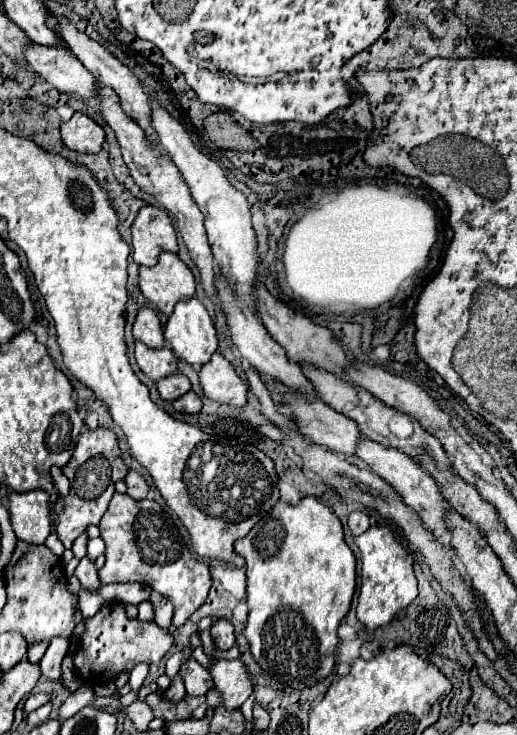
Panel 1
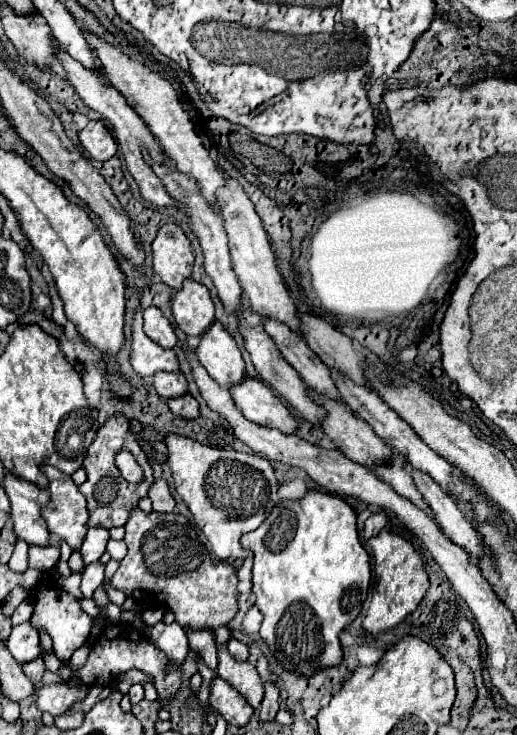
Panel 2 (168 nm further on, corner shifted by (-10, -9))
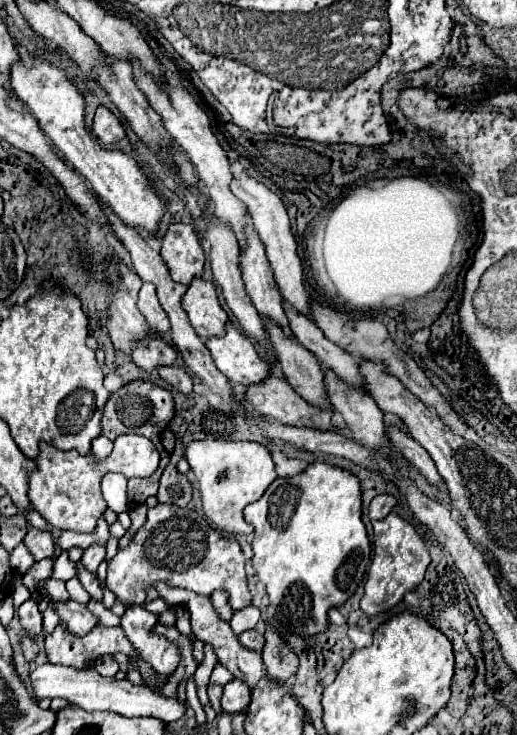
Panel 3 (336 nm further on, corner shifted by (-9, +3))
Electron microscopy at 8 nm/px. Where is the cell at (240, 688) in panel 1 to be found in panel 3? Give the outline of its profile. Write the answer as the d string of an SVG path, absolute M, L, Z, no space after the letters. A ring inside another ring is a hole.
M156 584L156 590L160 594L160 598L164 598L168 604L178 604L178 606L186 606L188 612L190 612L190 620L192 620L192 632L196 634L196 638L200 638L202 642L208 642L214 646L214 652L218 656L218 662L222 666L226 666L234 678L246 682L250 688L254 688L260 678L264 676L264 662L260 658L260 652L254 652L254 650L248 650L248 648L242 648L242 644L238 642L238 636L232 632L230 624L220 620L218 614L214 612L212 608L212 602L208 596L198 596L194 592L188 592L188 590L182 590L182 588L170 588L166 584Z

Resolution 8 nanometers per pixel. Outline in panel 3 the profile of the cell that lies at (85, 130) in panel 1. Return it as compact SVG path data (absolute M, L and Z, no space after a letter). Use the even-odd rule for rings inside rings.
M98 106L96 110L94 122L92 122L92 134L102 144L116 144L126 136L120 120L106 106Z

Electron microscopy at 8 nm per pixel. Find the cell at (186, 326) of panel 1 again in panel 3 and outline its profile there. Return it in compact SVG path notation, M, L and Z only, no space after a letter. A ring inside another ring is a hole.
M232 322L226 324L224 336L208 338L206 348L210 350L216 368L230 382L250 386L258 384L270 374L270 364L258 356L254 344L244 334L240 334Z

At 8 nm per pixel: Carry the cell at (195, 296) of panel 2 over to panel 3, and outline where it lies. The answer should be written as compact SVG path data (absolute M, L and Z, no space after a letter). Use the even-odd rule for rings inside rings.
M194 278L186 294L182 296L182 308L186 310L200 338L206 340L210 336L222 336L228 314L222 310L212 282L204 278Z

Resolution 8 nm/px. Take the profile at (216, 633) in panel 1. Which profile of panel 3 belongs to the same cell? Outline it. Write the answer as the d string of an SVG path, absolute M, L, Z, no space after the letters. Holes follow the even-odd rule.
M246 630L246 632L242 632L240 636L238 636L238 640L240 640L240 644L244 646L244 648L248 648L248 650L262 650L262 644L264 644L264 636L260 636L256 630Z

